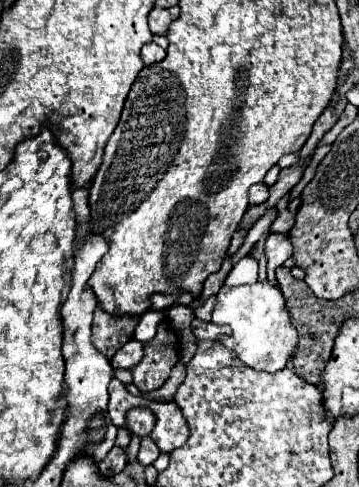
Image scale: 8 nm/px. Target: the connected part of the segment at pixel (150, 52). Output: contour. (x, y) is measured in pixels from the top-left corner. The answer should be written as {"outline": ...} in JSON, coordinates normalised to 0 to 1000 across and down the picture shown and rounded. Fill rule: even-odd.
{"outline":[[[409,88],[409,92],[398,92],[398,101],[393,101],[393,121],[398,121],[404,133],[454,125],[454,117],[460,117],[460,101],[448,101],[448,97],[432,92],[432,88]]]}

